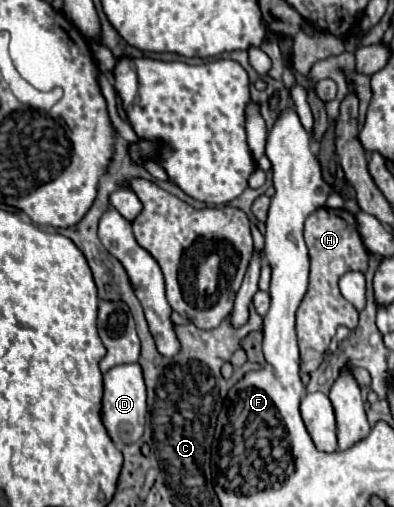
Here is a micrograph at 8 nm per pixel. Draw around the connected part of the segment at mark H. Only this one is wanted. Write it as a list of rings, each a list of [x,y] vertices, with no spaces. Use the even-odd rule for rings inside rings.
[[[319,208],[305,220],[305,244],[309,248],[311,258],[311,276],[309,276],[309,290],[299,304],[297,310],[297,340],[301,352],[301,372],[309,374],[317,370],[325,358],[331,338],[335,336],[337,326],[357,326],[357,310],[351,306],[339,292],[339,278],[349,270],[367,270],[369,252],[361,242],[357,232],[355,216],[347,210],[333,210],[333,208]]]

